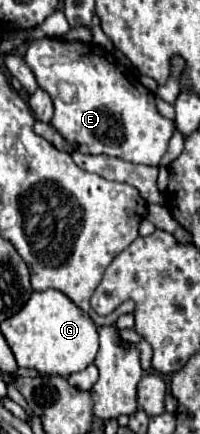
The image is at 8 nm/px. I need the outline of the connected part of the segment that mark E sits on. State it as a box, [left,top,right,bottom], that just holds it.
[26,38,174,166]

